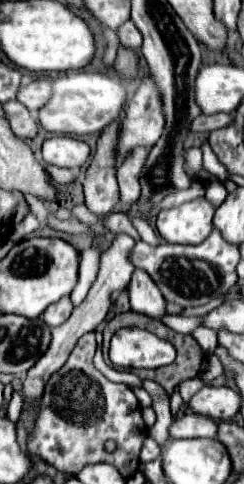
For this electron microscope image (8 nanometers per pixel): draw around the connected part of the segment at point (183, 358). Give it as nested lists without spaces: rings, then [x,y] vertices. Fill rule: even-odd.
[[[157,322],[153,332],[157,336],[173,342],[173,346],[177,348],[175,362],[171,366],[157,368],[157,370],[129,370],[129,372],[137,374],[141,380],[153,380],[153,382],[161,384],[171,394],[179,382],[197,376],[199,364],[201,364],[199,344],[195,342],[195,338],[191,334],[177,334],[161,322]]]

